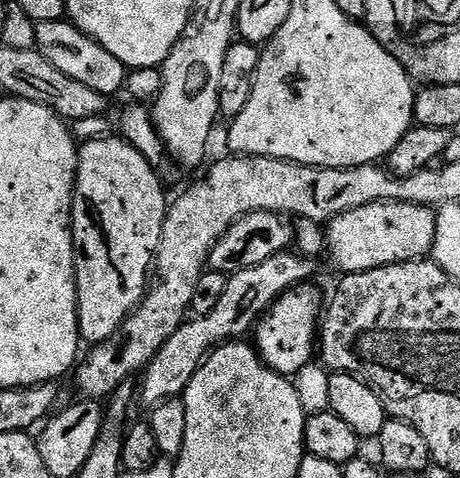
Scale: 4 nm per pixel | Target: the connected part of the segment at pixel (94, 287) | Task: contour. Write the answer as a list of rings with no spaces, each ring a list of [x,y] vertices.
[[[116,138],[93,139],[90,143],[82,142],[79,147],[73,208],[73,246],[77,252],[77,327],[81,330],[82,340],[89,345],[99,344],[117,334],[122,321],[145,298],[151,268],[161,247],[167,210],[165,187],[153,168],[154,164],[130,145],[128,139]]]

